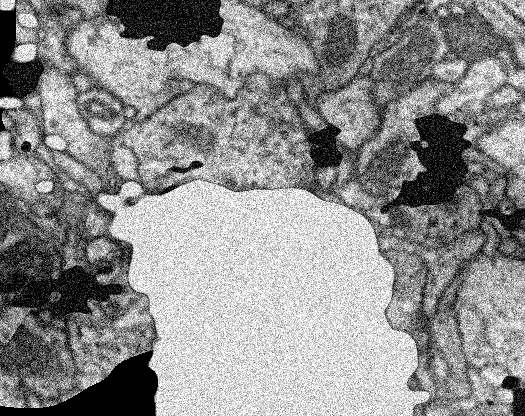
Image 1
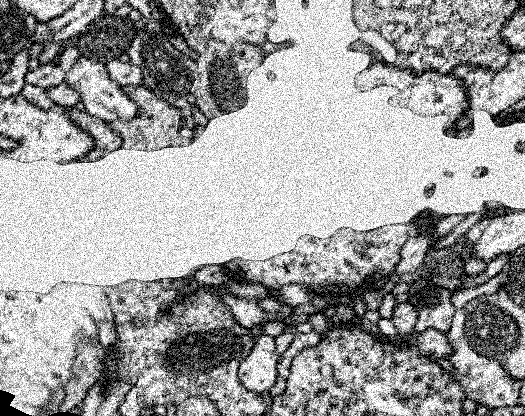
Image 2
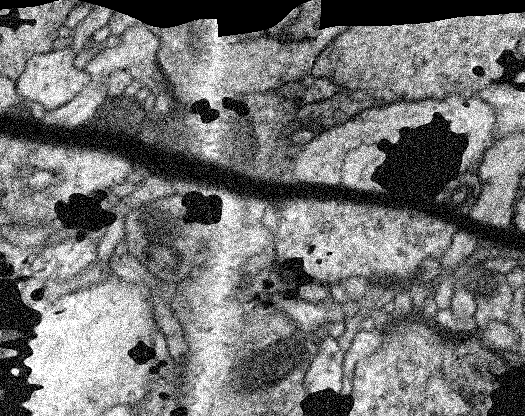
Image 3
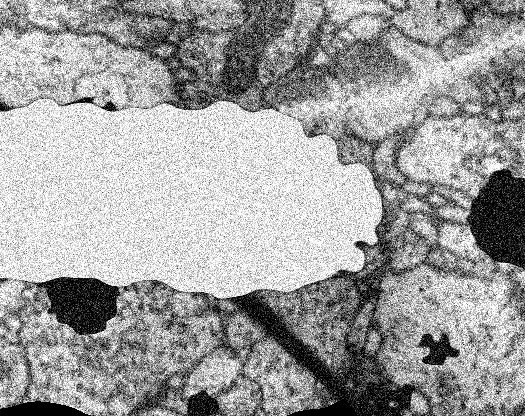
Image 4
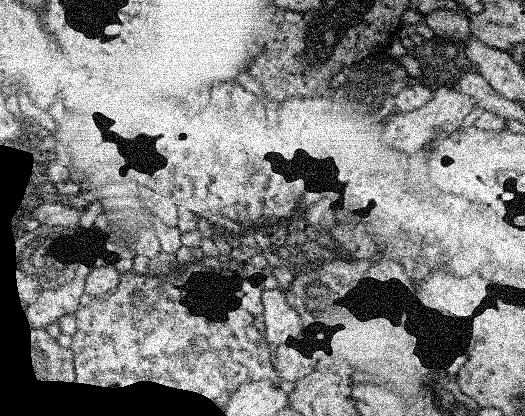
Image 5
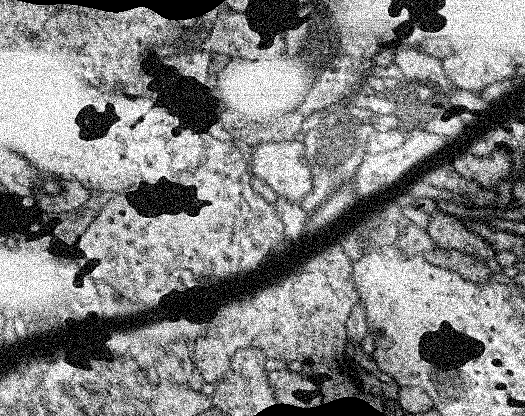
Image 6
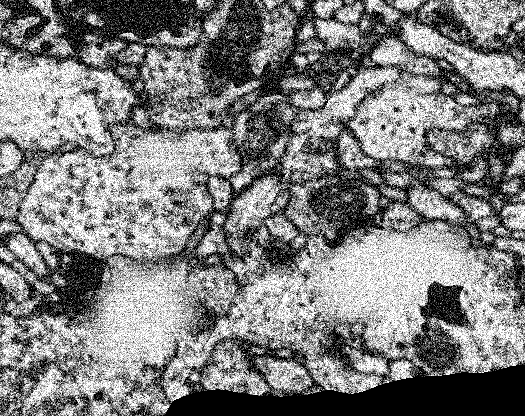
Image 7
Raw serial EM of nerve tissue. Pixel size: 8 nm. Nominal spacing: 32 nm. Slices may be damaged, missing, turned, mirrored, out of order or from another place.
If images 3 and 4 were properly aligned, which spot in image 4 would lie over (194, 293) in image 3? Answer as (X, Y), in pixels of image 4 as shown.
(337, 291)

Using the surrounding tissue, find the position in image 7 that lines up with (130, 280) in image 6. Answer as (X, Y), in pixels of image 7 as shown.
(71, 237)

